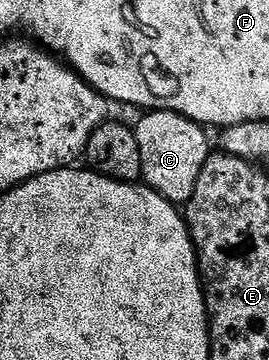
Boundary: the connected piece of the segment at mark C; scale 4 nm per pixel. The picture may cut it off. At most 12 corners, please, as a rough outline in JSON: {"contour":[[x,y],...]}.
{"contour":[[158,109],[134,128],[142,181],[173,205],[209,159],[205,126]]}

